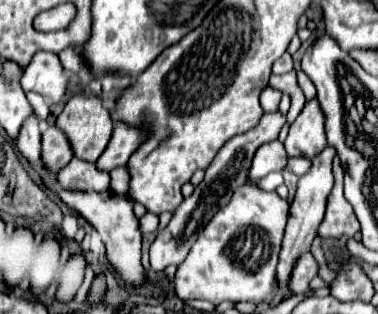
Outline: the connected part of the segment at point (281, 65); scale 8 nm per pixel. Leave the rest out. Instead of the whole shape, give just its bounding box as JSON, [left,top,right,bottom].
[273,53,293,73]

